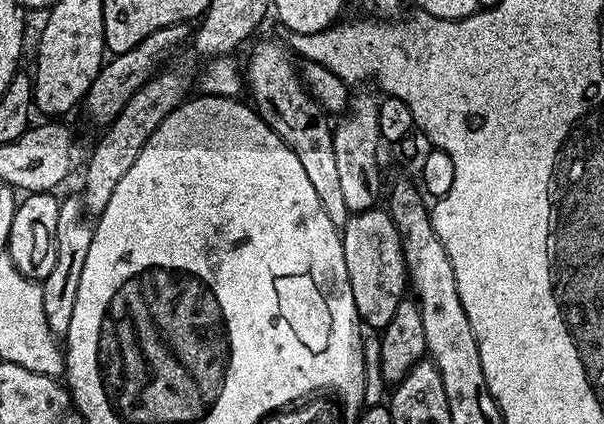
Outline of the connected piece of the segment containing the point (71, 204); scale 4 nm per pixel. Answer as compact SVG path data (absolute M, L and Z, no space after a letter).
M78 196L63 197L59 202L57 211L57 231L55 232L55 254L57 260L53 262L53 271L42 281L41 304L45 306L45 323L49 323L49 331L57 339L66 338L69 331L69 323L73 319L73 306L77 304L77 286L81 283L81 270L85 267L85 258L89 256L89 243L93 239L93 225L83 211L82 200Z

